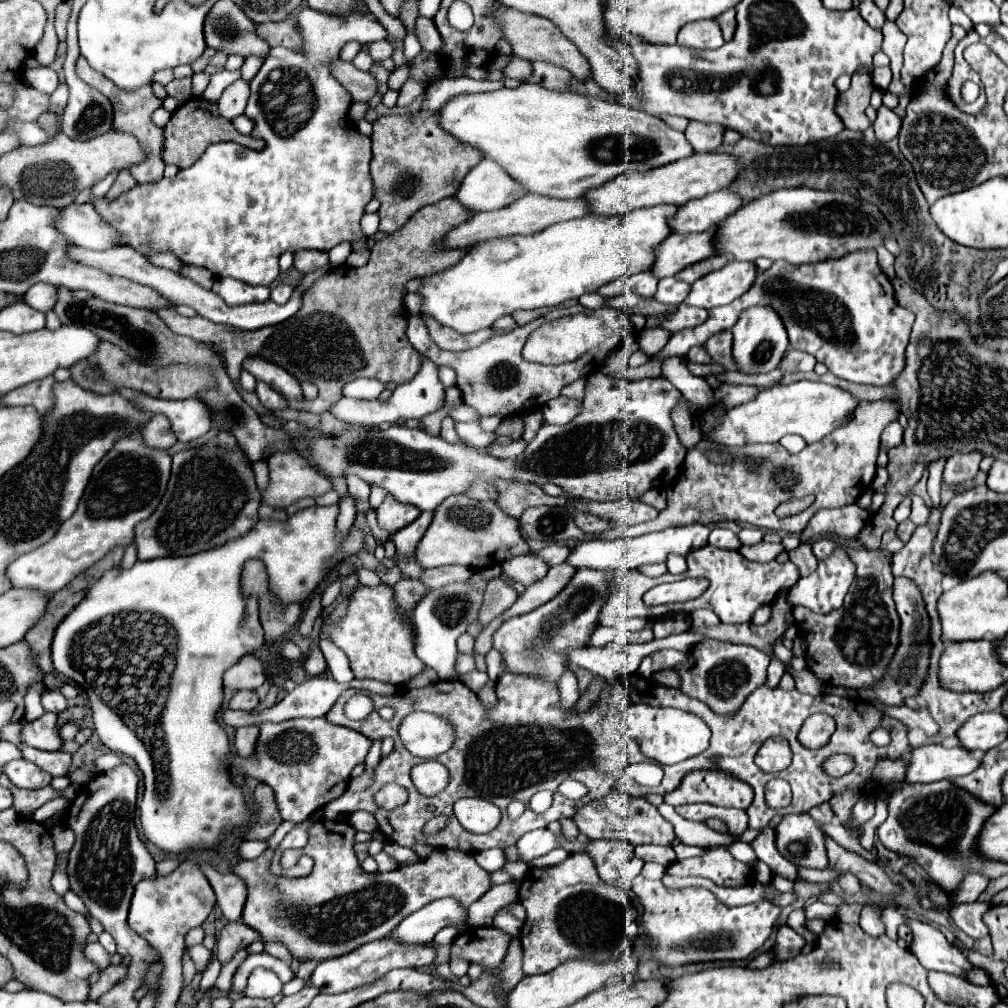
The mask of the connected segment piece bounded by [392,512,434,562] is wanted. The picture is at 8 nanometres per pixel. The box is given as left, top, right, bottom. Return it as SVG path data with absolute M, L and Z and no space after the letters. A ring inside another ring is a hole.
M422 512L412 524L404 526L402 530L398 530L398 532L392 536L392 540L394 540L394 544L396 544L396 558L394 558L394 562L398 562L400 558L410 556L410 554L416 552L418 542L422 540L424 532L428 530L428 526L430 526L430 522L432 522L432 514L434 514L434 512Z

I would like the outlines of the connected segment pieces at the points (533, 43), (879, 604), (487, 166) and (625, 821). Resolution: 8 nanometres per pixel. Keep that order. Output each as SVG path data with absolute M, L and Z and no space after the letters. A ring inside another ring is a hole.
M502 8L500 10L500 22L502 22L502 28L504 28L504 38L512 44L514 48L514 56L518 58L524 58L524 60L530 60L530 62L536 62L536 60L542 60L542 62L550 62L554 66L560 66L560 68L566 68L574 78L578 80L588 80L592 76L590 72L590 64L588 60L578 52L576 44L570 42L558 26L554 26L552 22L548 22L546 18L540 18L540 16L532 16L532 14L524 14L524 12L518 12L518 10L512 10L512 8Z
M852 550L852 562L856 562L856 578L842 608L830 614L812 614L808 608L796 606L792 614L800 634L808 640L806 666L834 686L860 690L884 676L896 650L900 620L892 602L890 562L876 550Z
M484 158L468 172L456 198L468 210L498 210L516 202L526 192L528 190L510 178L498 162Z
M608 794L602 800L596 800L588 806L582 806L576 816L574 822L578 826L578 830L582 834L586 834L590 840L598 840L598 838L620 838L628 844L666 844L670 846L674 840L674 828L672 824L646 800L642 798L632 798L626 794Z

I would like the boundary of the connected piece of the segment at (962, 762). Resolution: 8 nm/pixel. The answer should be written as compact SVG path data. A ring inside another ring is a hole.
M926 744L912 750L906 768L906 782L936 782L972 774L982 764L982 754L962 746L944 748L942 744Z

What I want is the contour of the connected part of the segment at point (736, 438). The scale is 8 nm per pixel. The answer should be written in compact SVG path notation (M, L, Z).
M800 380L788 386L772 386L768 390L760 390L756 400L730 408L722 416L720 426L710 432L710 438L730 448L758 442L778 442L786 434L798 434L806 442L818 442L826 434L846 424L856 406L858 400L852 392L824 382Z

